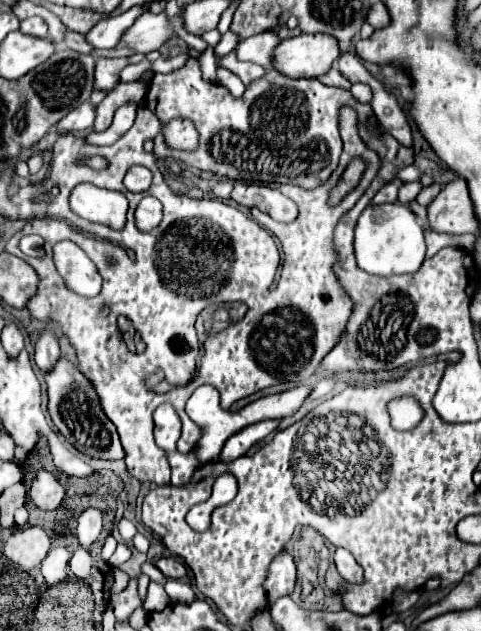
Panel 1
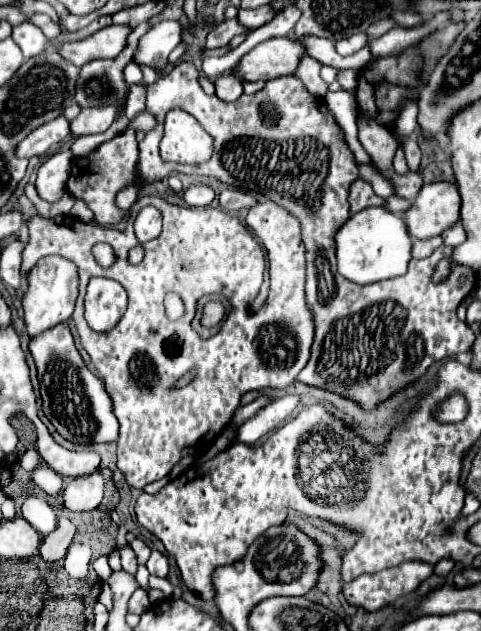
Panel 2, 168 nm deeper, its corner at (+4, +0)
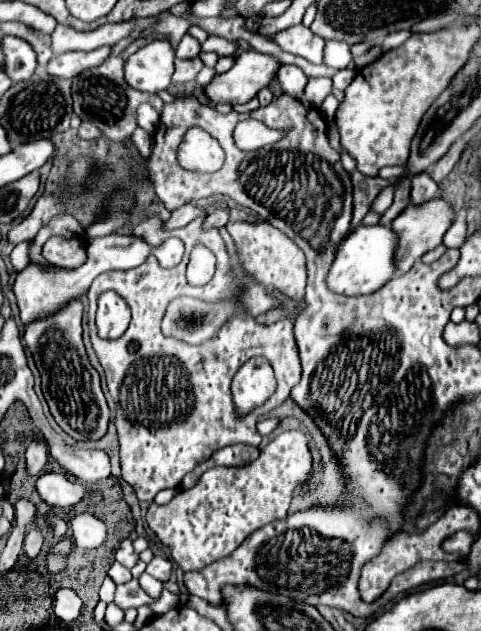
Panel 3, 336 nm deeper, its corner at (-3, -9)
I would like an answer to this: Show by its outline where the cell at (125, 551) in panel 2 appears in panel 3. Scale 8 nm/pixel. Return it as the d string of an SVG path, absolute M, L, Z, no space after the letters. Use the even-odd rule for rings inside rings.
M126 538L126 540L120 544L120 548L116 550L116 560L122 562L126 568L134 568L134 566L136 566L136 562L140 560L140 556L134 552L132 540Z

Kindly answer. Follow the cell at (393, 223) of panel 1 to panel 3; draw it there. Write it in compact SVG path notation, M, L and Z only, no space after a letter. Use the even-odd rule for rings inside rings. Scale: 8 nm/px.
M360 224L340 242L336 260L328 274L328 288L344 296L374 294L376 290L380 290L380 286L384 286L388 280L396 276L398 272L396 252L398 252L398 236L392 228L382 224L376 226Z

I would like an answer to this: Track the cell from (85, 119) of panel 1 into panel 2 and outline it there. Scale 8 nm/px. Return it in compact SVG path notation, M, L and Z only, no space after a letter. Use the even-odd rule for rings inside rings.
M61 115L41 127L37 127L35 131L31 131L15 149L17 157L41 157L43 153L47 153L49 147L61 143L63 139L67 139L71 133L69 129L69 121Z

